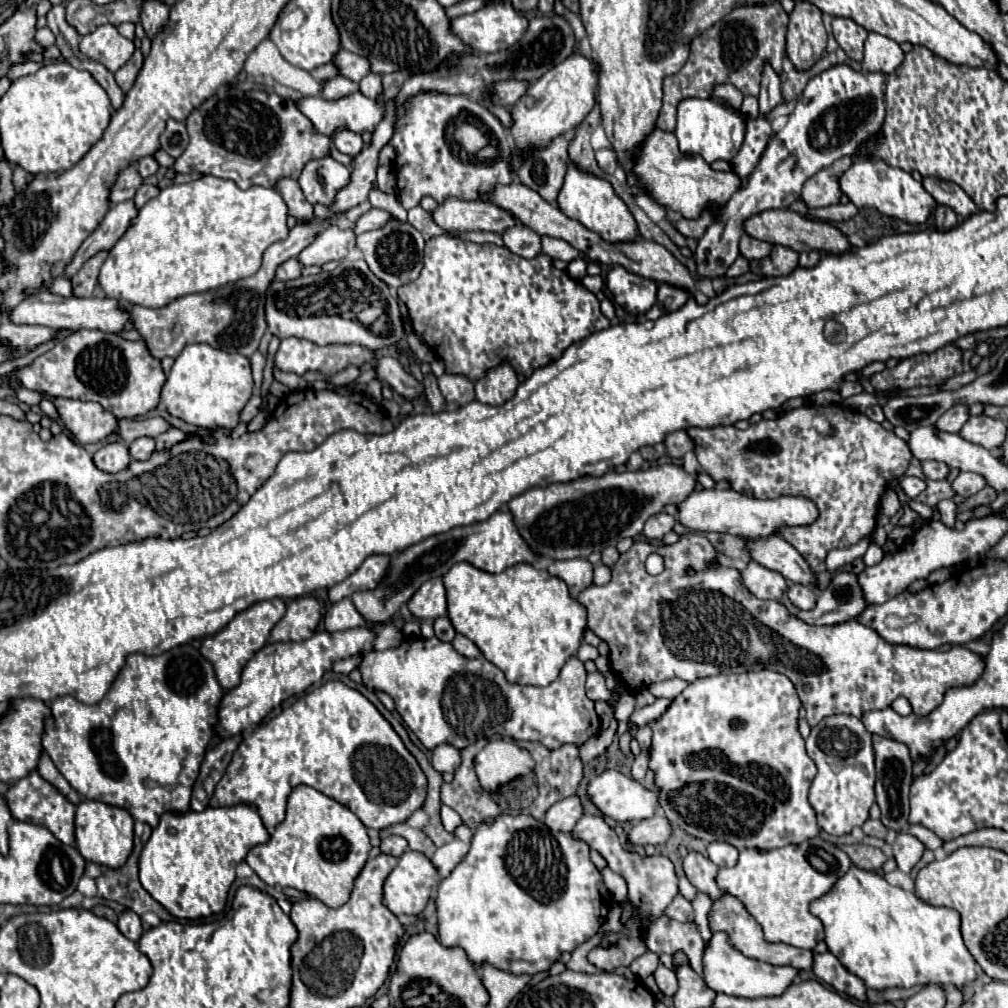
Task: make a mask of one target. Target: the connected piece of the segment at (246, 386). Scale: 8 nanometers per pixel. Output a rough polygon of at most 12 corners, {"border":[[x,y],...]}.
{"border":[[188,345],[168,373],[170,415],[232,431],[254,391],[250,359]]}

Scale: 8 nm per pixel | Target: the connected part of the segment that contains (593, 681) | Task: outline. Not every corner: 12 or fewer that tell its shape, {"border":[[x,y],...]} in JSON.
{"border":[[588,673],[586,695],[592,701],[610,701],[602,673]]}

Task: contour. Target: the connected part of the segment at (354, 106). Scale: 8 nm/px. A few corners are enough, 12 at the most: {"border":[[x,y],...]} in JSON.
{"border":[[354,93],[338,101],[304,97],[314,129],[374,131],[384,101]]}

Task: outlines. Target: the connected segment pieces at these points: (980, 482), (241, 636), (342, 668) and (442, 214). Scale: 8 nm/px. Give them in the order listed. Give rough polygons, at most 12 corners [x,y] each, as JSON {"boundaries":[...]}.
{"boundaries":[[[958,473],[952,491],[970,497],[986,481],[976,473]],[[260,601],[202,641],[226,691],[286,613]],[[360,657],[336,661],[332,671],[348,675],[360,665]],[[444,199],[430,211],[444,231],[504,233],[518,223],[484,201]]]}

